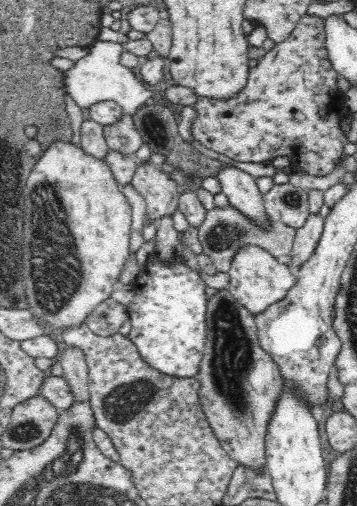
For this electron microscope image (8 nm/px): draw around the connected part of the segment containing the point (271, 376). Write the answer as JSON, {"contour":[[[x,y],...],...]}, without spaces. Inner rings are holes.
{"contour":[[[227,287],[208,297],[206,306],[207,336],[197,376],[201,384],[199,402],[215,436],[230,459],[236,459],[238,464],[247,465],[252,469],[262,469],[266,466],[266,429],[268,429],[268,421],[274,411],[276,399],[283,393],[283,375],[279,365],[259,343],[255,316],[232,296]]]}

